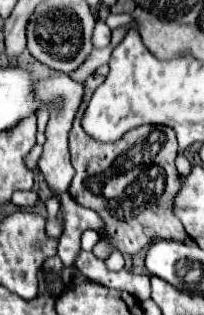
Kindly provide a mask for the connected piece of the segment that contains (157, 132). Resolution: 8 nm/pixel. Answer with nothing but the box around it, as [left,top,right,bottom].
[69,74,187,259]

